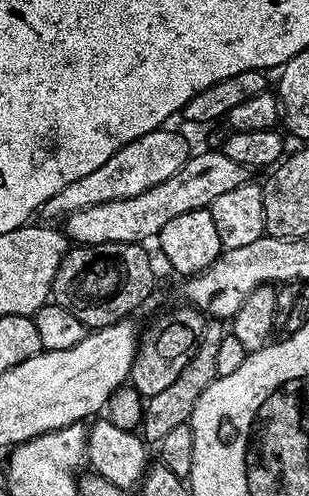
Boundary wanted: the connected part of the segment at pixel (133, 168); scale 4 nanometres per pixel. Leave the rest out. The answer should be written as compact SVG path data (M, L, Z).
M161 127L134 139L134 143L126 143L98 171L90 171L90 175L82 175L74 183L62 187L58 195L50 195L46 203L38 211L45 222L56 223L67 218L69 213L77 213L86 207L94 207L98 203L110 203L118 199L130 199L134 195L142 195L142 191L150 191L150 187L158 187L158 183L170 179L174 171L186 164L190 156L188 141L180 133L175 133L172 127Z

